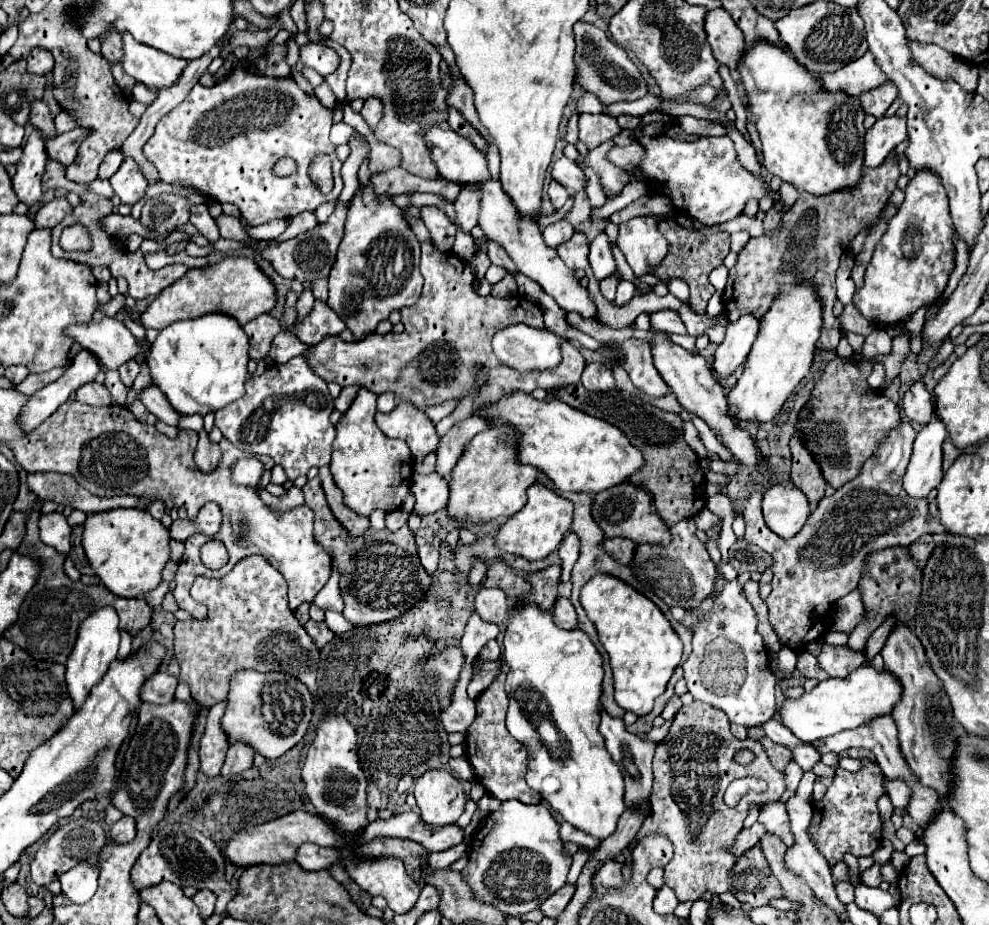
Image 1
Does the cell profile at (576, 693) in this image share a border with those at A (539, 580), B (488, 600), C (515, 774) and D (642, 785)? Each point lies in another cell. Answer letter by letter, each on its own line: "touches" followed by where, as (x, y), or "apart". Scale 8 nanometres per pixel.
A: touches (537, 606)
B: touches (507, 615)
C: touches (519, 741)
D: touches (612, 758)

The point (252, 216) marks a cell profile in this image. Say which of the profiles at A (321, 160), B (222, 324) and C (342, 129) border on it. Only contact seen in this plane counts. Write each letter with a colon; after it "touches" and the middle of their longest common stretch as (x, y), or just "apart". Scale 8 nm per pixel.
A: touches (331, 171)
B: apart
C: touches (330, 138)

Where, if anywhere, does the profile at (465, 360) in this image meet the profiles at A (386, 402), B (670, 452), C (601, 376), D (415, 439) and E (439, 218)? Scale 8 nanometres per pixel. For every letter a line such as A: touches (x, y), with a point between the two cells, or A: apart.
A: touches (390, 391)
B: touches (564, 385)
C: touches (582, 372)
D: touches (411, 403)
E: touches (438, 248)

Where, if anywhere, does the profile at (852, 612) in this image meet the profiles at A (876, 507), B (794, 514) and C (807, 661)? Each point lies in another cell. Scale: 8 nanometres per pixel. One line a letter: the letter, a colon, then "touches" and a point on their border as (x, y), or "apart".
A: touches (838, 600)
B: apart
C: apart

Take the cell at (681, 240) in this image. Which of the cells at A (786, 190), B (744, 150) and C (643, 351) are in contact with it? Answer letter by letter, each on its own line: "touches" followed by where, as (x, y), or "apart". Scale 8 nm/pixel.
A: apart
B: apart
C: apart

